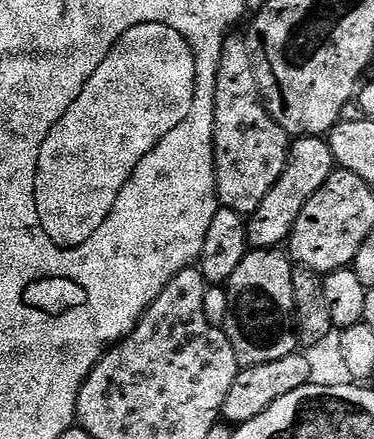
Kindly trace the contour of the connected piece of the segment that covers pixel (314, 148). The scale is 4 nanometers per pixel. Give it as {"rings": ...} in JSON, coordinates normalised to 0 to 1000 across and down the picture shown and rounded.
{"rings":[[[805,310],[778,321],[778,346],[767,353],[767,385],[741,405],[741,424],[709,442],[698,469],[660,501],[660,554],[674,567],[733,565],[765,558],[778,542],[778,526],[794,506],[794,487],[816,478],[816,460],[880,415],[901,376],[890,342],[858,310]]]}

